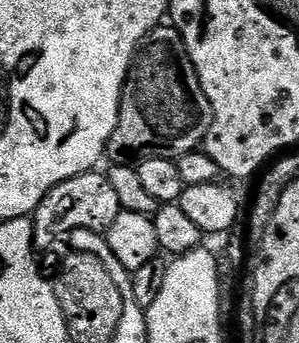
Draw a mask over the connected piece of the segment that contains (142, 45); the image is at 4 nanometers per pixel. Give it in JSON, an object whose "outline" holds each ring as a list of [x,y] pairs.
{"outline":[[[159,24],[143,36],[134,51],[134,60],[130,63],[130,72],[122,86],[122,103],[118,109],[116,128],[106,145],[105,157],[116,166],[137,164],[145,158],[164,156],[175,160],[197,150],[206,141],[210,127],[210,101],[200,88],[196,68],[186,51],[186,41],[173,24]]]}

